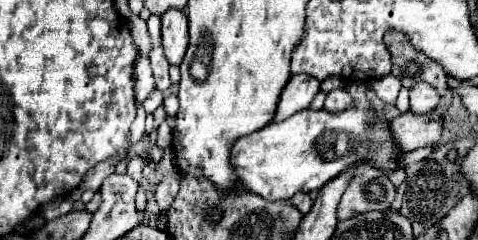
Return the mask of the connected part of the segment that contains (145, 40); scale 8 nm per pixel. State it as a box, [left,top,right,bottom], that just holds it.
[129,16,151,56]

